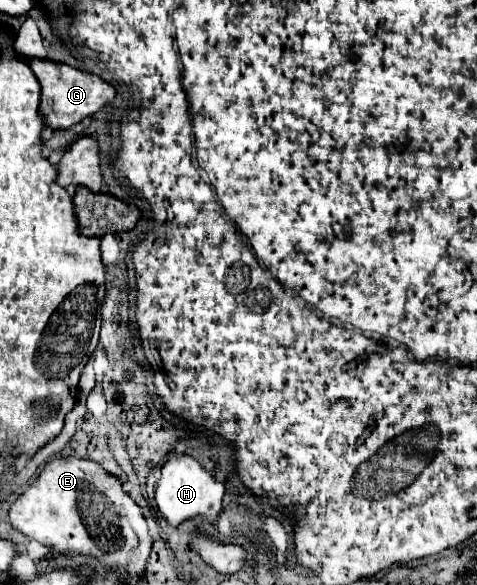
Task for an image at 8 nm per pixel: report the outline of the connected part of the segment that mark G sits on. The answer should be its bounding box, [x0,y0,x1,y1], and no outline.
[27,59,115,131]

